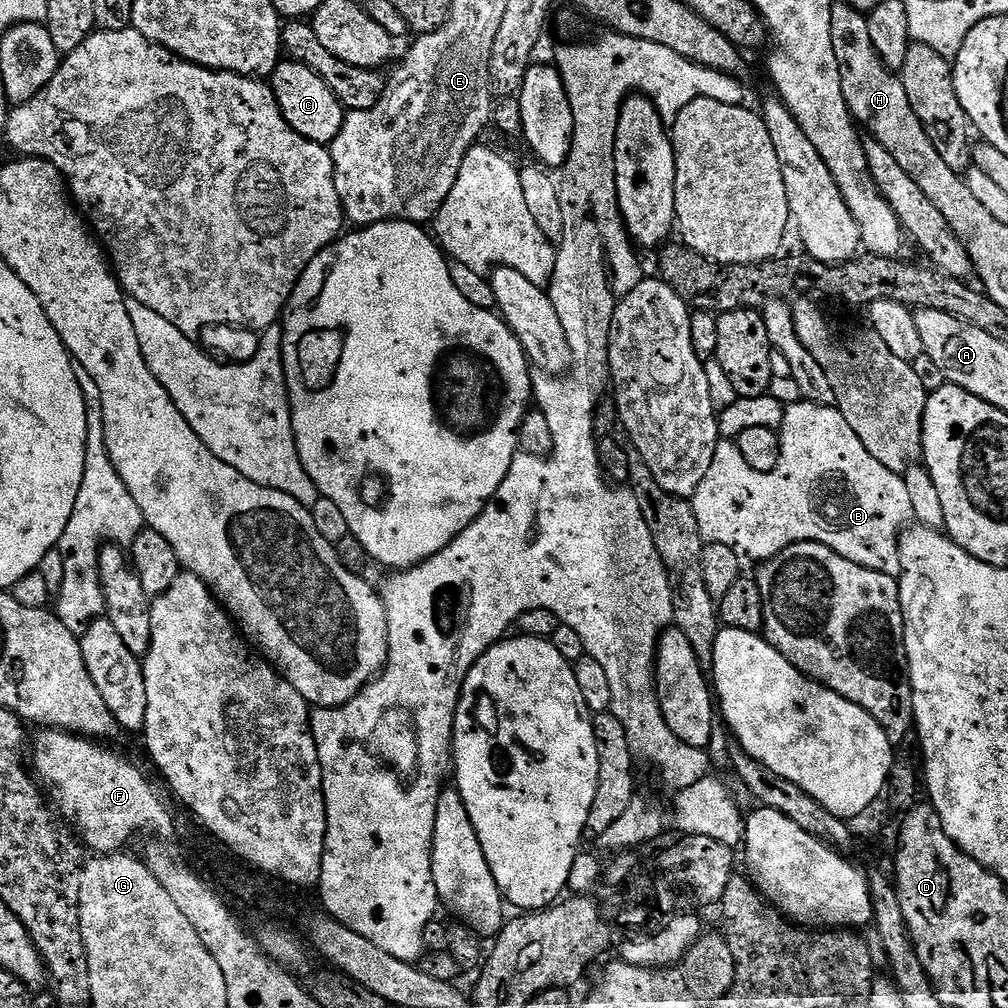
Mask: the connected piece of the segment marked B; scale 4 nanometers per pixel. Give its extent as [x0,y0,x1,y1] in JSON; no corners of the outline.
[690,399,914,577]

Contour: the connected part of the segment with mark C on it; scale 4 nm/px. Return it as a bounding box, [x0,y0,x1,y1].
[270,58,346,146]

